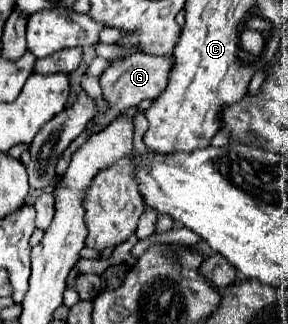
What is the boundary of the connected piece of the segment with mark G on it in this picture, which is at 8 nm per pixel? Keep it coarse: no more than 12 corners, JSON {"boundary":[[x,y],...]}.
{"boundary":[[132,54],[100,76],[108,114],[92,132],[168,86],[172,58]]}

